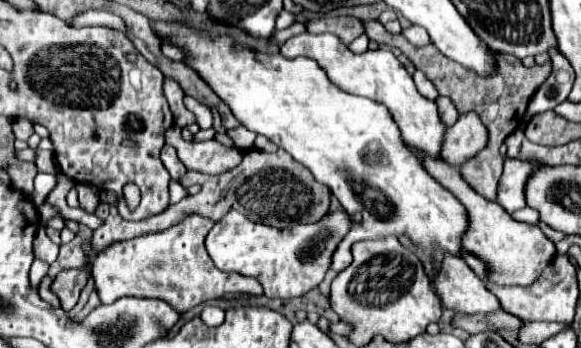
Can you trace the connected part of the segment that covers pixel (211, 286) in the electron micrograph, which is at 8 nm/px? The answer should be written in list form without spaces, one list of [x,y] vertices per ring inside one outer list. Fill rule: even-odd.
[[[188,216],[184,222],[164,232],[116,242],[98,254],[92,252],[90,242],[84,244],[84,252],[90,256],[92,278],[102,304],[112,304],[122,296],[142,296],[166,300],[178,312],[186,312],[226,292],[248,292],[260,296],[262,286],[258,280],[238,272],[222,272],[214,266],[204,248],[204,238],[212,224],[214,222],[208,218]]]

